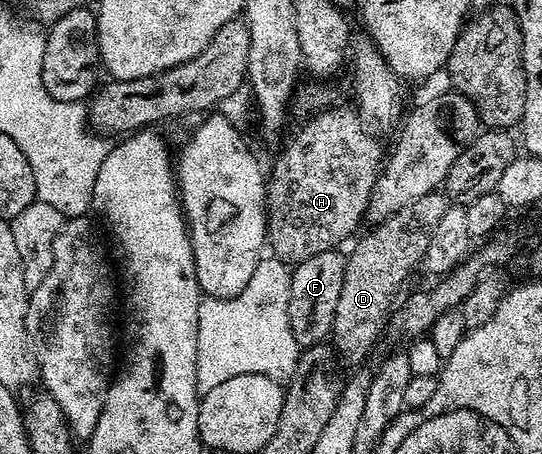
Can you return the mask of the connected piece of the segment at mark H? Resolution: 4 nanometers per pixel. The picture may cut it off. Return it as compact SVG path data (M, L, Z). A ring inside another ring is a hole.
M334 105L329 109L319 110L315 114L318 116L312 118L295 133L294 140L283 149L278 160L274 163L274 168L271 171L269 168L266 180L266 237L269 250L274 250L271 252L287 264L297 265L303 263L308 257L316 257L316 253L324 253L325 251L341 248L343 246L341 243L357 229L358 222L363 222L366 208L370 206L370 194L373 193L374 182L378 180L380 174L379 167L384 151L378 148L377 141L370 136L373 134L364 126L364 120L359 112L353 106L350 107L337 107L337 105Z

